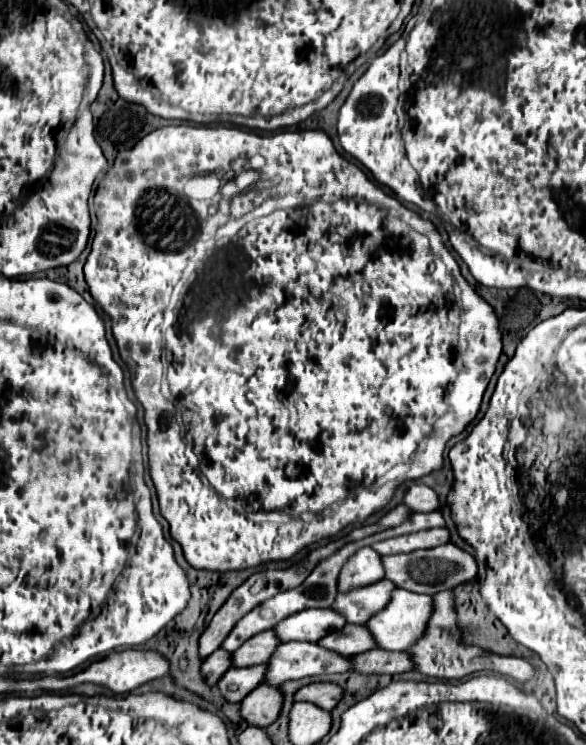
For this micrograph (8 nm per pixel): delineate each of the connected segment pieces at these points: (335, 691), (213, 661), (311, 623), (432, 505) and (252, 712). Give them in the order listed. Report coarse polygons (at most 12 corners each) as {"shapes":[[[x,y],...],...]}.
{"shapes":[[[312,683],[294,693],[324,711],[334,709],[342,689],[334,683]],[[218,649],[202,661],[210,687],[230,667],[230,653]],[[306,609],[276,623],[282,643],[318,641],[344,627],[332,609]],[[426,485],[406,489],[404,505],[410,511],[440,507],[436,493]],[[260,685],[240,703],[254,727],[274,723],[282,707],[278,687]]]}

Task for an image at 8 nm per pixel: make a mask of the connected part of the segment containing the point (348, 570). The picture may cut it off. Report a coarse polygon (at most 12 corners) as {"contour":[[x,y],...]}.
{"contour":[[362,547],[340,569],[338,589],[382,579],[380,555]]}

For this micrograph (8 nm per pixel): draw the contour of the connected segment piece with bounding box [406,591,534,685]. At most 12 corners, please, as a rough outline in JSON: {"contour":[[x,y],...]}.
{"contour":[[448,591],[432,595],[412,669],[436,679],[494,671],[524,685],[534,665],[462,647]]}

